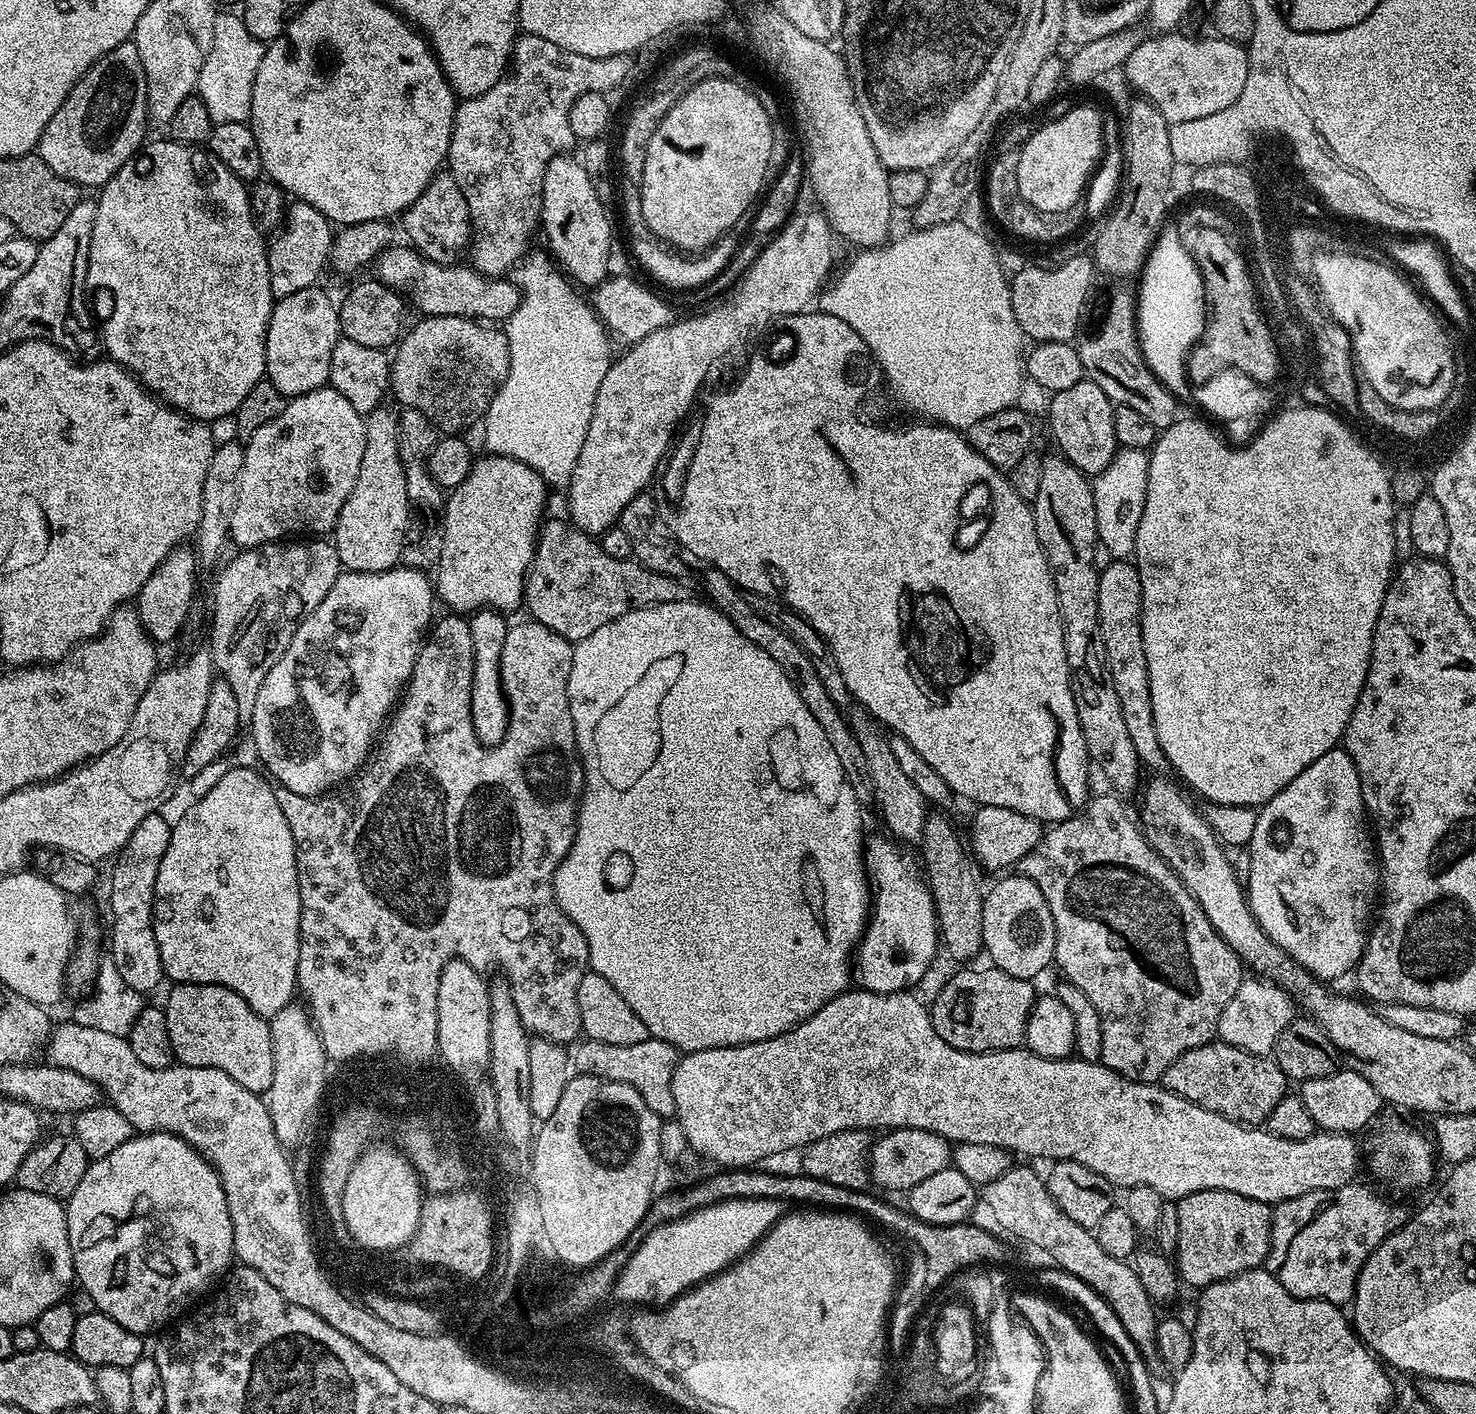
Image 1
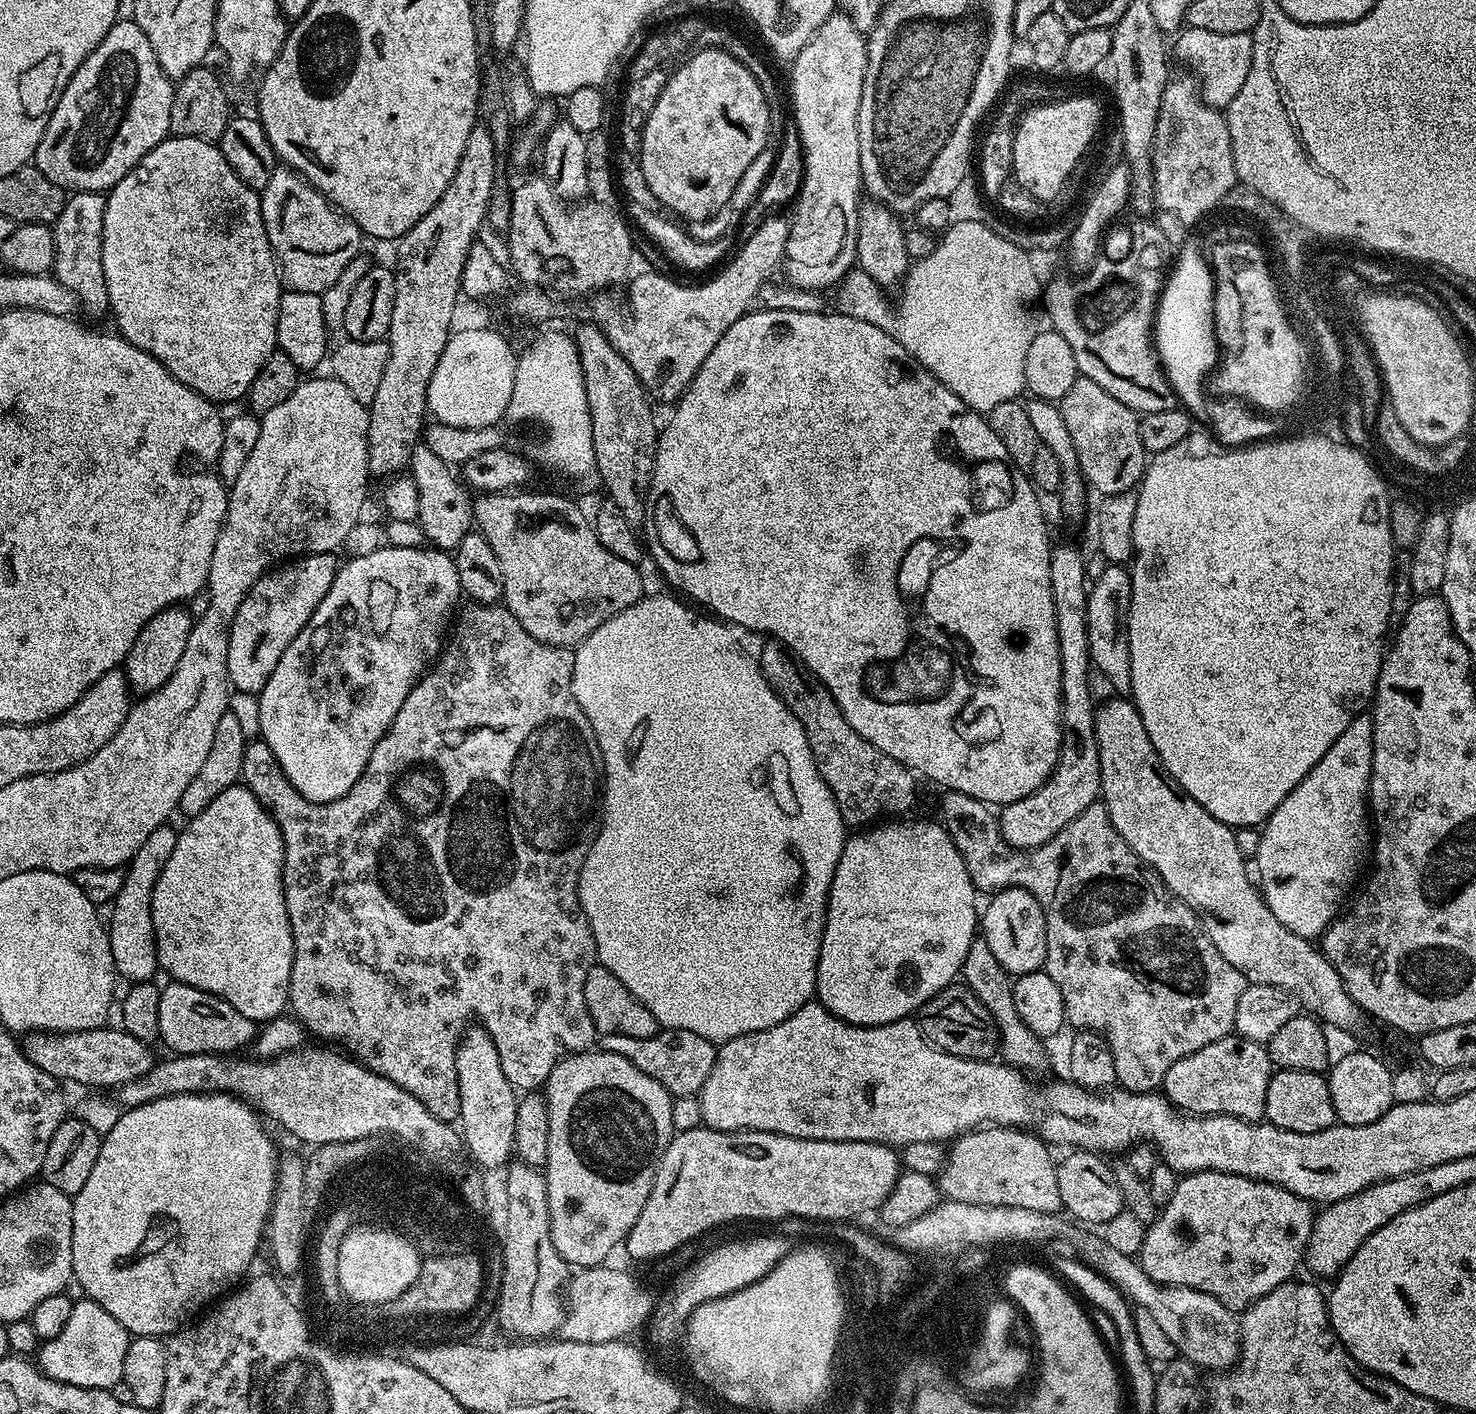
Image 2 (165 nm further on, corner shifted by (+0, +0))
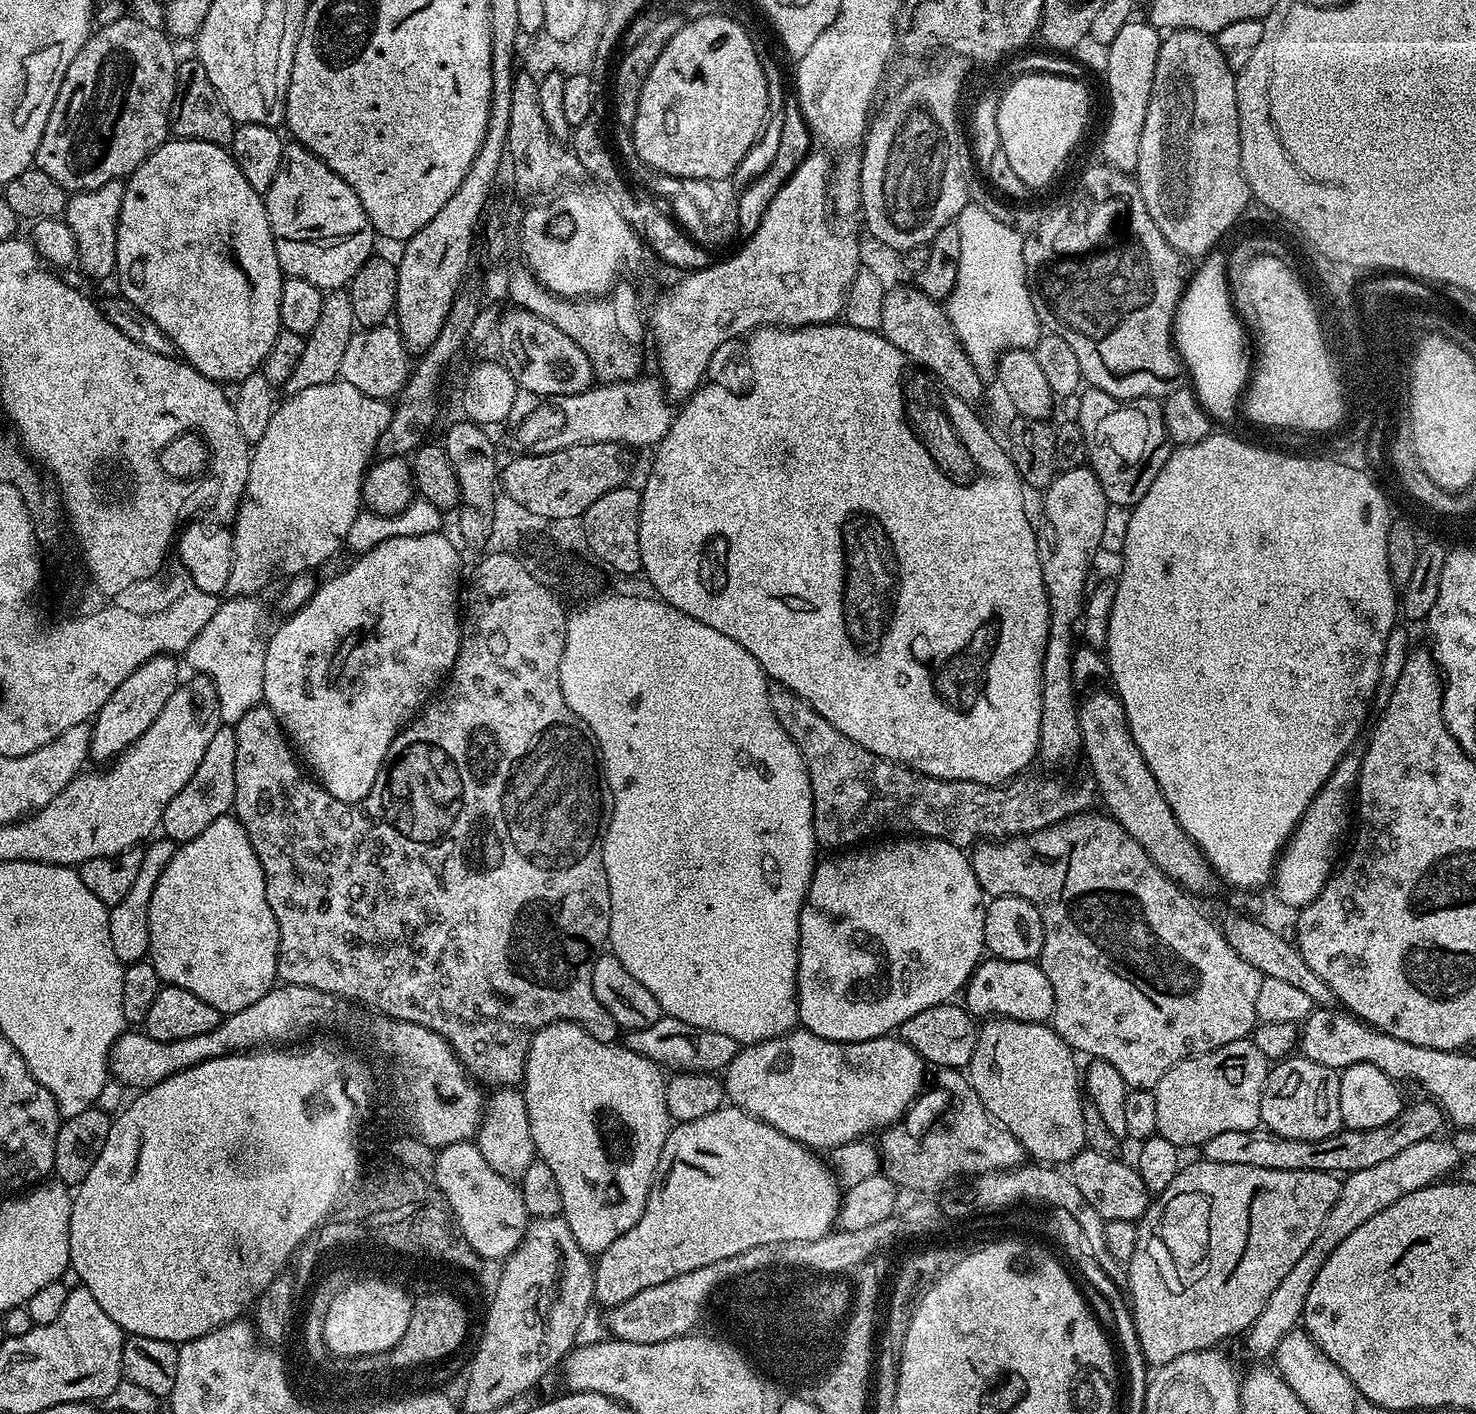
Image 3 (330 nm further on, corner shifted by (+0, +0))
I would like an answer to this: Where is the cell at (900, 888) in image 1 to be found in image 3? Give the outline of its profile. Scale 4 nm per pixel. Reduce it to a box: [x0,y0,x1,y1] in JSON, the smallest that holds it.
[796,838,986,1044]

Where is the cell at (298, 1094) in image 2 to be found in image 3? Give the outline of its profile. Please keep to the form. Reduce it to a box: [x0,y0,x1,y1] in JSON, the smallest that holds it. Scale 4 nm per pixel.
[438,1141,530,1261]

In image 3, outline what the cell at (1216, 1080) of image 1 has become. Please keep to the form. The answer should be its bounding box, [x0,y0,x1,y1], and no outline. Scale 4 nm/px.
[1154,1039,1270,1150]

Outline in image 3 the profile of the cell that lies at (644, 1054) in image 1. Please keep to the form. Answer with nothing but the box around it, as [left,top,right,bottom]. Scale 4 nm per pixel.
[627,1015,738,1073]

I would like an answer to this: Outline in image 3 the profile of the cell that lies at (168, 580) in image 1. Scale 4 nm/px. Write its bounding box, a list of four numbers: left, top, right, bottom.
[90,654,182,762]

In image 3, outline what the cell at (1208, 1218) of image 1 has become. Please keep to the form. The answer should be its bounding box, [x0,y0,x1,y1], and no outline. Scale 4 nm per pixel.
[1126,1158,1340,1366]

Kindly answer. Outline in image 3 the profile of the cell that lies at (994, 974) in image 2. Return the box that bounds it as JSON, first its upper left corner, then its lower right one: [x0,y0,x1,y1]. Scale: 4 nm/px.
[966,1018,1086,1166]

